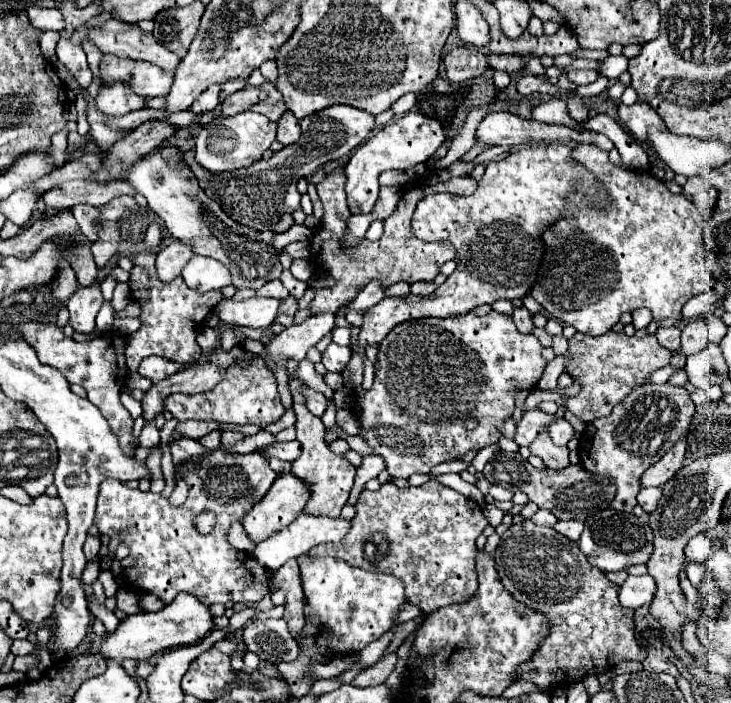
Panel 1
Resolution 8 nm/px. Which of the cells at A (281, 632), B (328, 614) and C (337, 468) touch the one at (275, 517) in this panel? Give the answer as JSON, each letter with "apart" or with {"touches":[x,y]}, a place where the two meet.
{"A":"apart","B":"apart","C":{"touches":[306,484]}}

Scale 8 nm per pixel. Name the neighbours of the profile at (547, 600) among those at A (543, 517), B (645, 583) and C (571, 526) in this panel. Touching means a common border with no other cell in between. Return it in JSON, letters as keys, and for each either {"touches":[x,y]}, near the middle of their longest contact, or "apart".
{"A":{"touches":[541,525]},"B":{"touches":[621,604]},"C":{"touches":[563,535]}}

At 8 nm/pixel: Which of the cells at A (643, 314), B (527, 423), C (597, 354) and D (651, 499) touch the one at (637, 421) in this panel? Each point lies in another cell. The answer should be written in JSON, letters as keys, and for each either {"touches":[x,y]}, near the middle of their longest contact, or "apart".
{"A":"apart","B":"apart","C":{"touches":[616,405]},"D":{"touches":[637,494]}}

